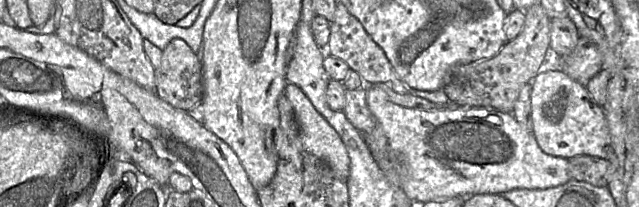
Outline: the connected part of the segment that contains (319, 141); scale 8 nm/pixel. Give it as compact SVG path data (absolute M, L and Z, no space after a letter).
M287 82L283 95L293 106L305 151L324 161L339 178L347 180L350 158L339 134L297 85Z

